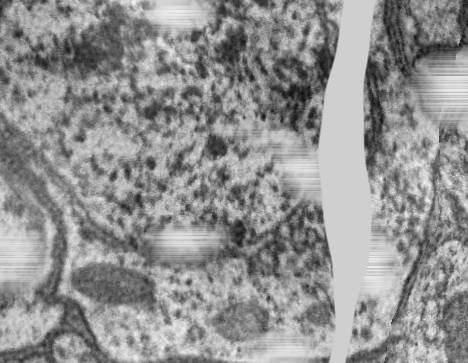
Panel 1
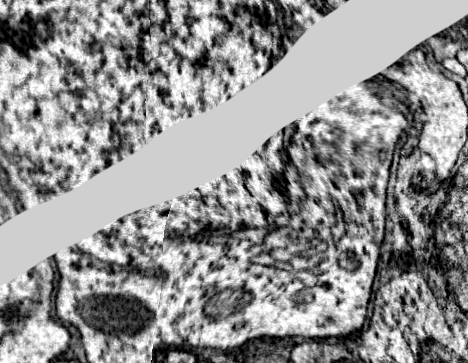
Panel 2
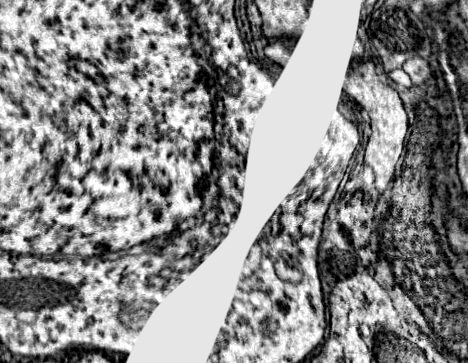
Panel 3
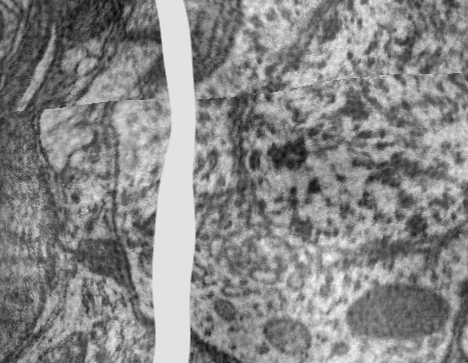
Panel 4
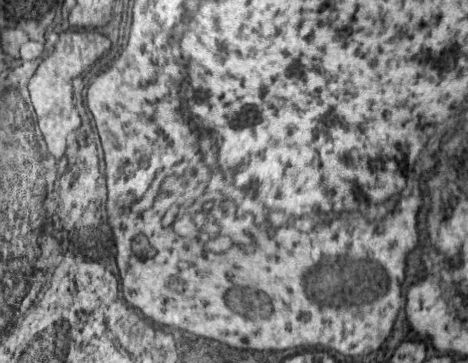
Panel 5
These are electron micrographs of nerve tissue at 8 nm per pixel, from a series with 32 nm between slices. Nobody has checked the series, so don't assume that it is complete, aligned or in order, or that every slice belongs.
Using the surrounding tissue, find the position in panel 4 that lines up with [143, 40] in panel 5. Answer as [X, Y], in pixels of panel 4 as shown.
[242, 65]

